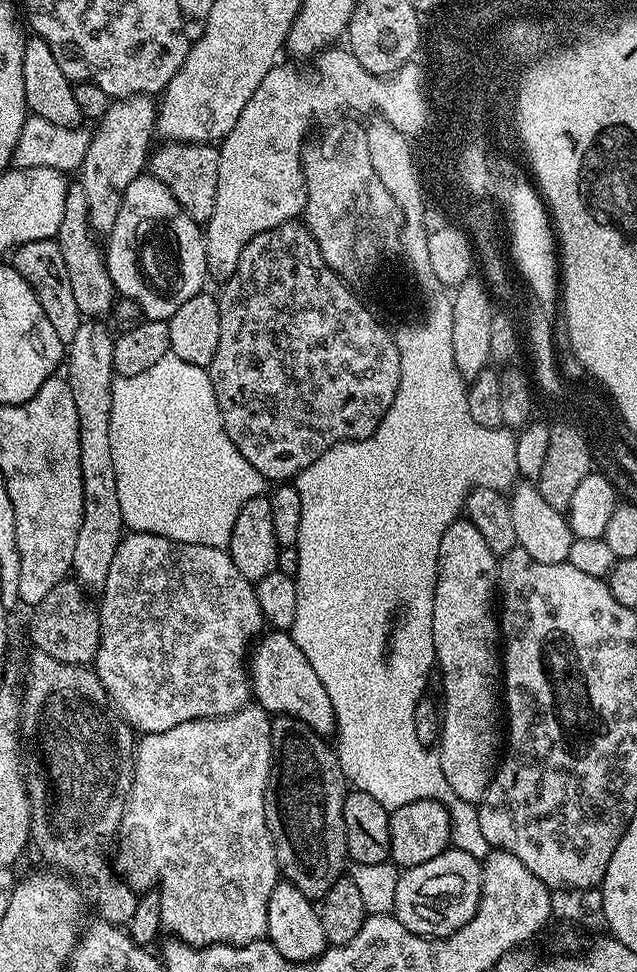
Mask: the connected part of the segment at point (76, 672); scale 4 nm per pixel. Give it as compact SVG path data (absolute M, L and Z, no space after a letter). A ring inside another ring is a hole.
M33 651L33 656L28 660L28 677L22 683L22 719L20 722L20 735L26 741L26 748L32 751L32 765L26 768L26 783L28 785L28 797L30 798L30 810L32 811L32 838L31 843L36 844L40 851L40 856L45 860L45 865L59 870L63 875L73 879L77 884L86 889L87 899L95 908L97 906L106 906L98 913L99 919L107 924L117 926L127 926L130 918L134 918L134 906L138 899L138 894L121 878L110 859L110 849L117 839L120 823L124 814L124 807L128 802L128 791L132 785L132 775L134 774L134 762L136 761L136 741L137 733L120 717L109 700L102 682L96 677L95 671L91 667L82 664L67 664L60 662L57 658L52 658L49 654L40 651Z

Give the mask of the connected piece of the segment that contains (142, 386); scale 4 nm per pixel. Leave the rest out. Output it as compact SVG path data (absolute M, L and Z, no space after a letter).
M174 355L163 356L150 366L150 370L142 370L142 374L133 376L116 376L112 382L112 401L110 402L110 450L114 453L114 474L118 474L118 503L122 506L122 518L125 529L146 534L158 534L162 538L170 538L174 542L186 542L198 546L214 546L227 549L228 535L234 530L234 522L238 518L238 510L250 502L250 498L261 495L265 491L266 481L242 454L238 454L238 446L230 442L226 430L222 426L222 414L218 410L218 402L214 398L214 386L208 376L207 368L190 366L190 362L182 362L182 358Z

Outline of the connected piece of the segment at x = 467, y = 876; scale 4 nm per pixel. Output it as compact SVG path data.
M450 846L438 854L438 858L430 858L430 862L401 871L398 890L394 893L394 915L406 930L419 936L449 936L474 918L481 890L481 861Z

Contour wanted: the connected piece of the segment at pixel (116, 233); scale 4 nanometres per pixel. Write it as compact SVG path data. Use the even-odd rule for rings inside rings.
M141 174L134 178L134 182L130 182L130 186L126 186L118 218L114 218L114 226L107 233L106 240L106 259L112 285L120 296L134 298L134 302L142 306L147 319L169 320L174 310L178 310L182 302L194 298L194 294L205 287L204 280L209 279L203 227L194 218L190 218L190 214L182 210L174 194L170 194L170 190L166 190L166 186L162 186L162 182L158 182L158 178L150 174Z

